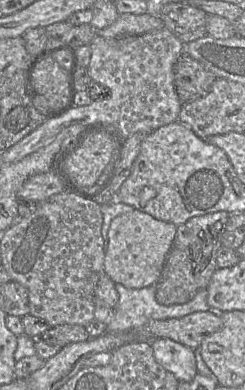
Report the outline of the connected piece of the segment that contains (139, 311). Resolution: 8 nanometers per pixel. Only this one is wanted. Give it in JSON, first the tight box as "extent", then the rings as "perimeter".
{"extent":[106,283,210,332],"perimeter":[[[115,283],[119,300],[113,308],[114,313],[106,332],[126,332],[141,327],[150,320],[180,318],[190,313],[210,310],[207,289],[199,290],[189,302],[170,306],[161,305],[156,301],[156,283],[140,289],[130,289]]]}

